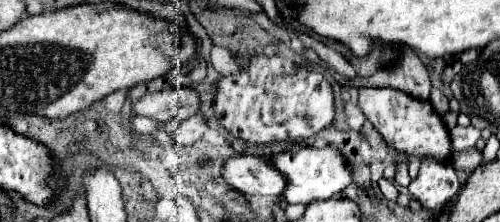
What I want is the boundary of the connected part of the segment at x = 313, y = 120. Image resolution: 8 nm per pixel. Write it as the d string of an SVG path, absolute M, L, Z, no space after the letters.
M254 58L240 76L222 78L216 92L216 114L222 126L244 142L270 144L308 138L334 120L334 92L326 78L288 58Z

